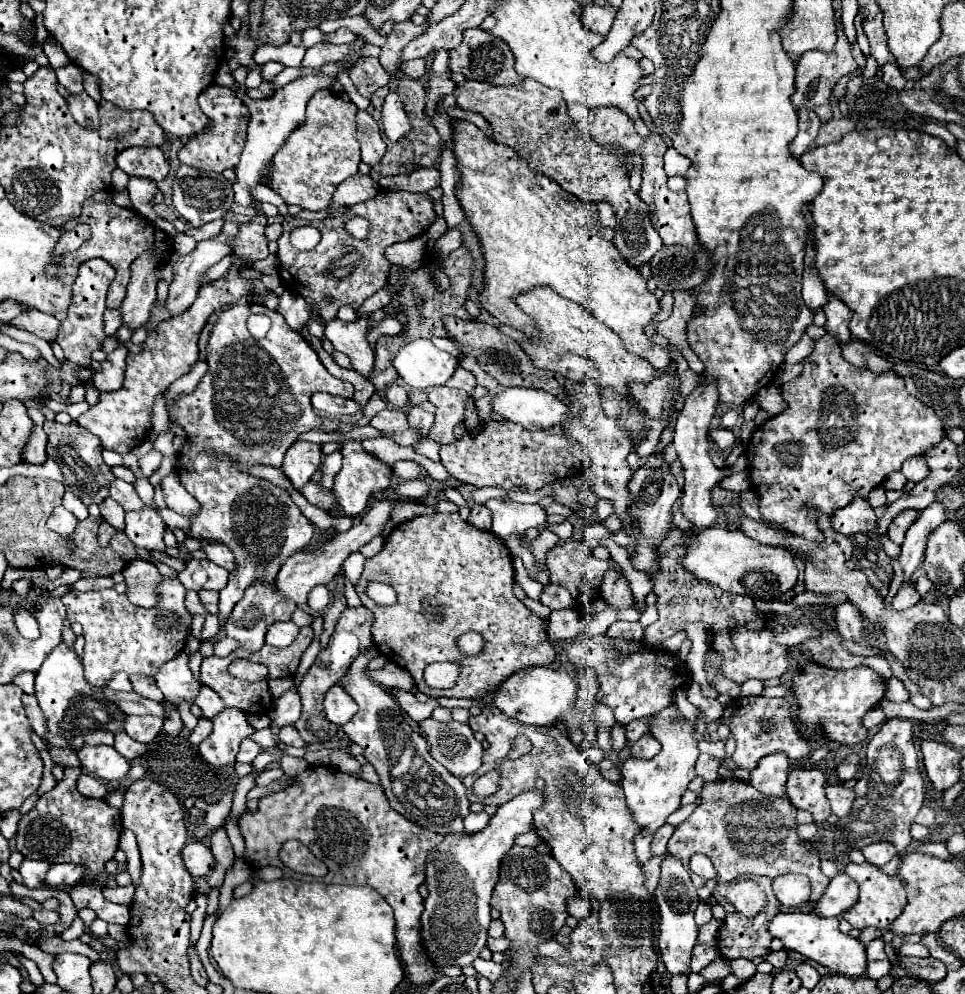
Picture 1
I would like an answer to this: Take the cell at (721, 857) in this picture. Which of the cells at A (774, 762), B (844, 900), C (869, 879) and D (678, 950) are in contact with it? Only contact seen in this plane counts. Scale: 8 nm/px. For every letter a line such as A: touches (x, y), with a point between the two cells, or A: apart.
A: touches (763, 793)
B: touches (821, 895)
C: apart
D: touches (679, 860)

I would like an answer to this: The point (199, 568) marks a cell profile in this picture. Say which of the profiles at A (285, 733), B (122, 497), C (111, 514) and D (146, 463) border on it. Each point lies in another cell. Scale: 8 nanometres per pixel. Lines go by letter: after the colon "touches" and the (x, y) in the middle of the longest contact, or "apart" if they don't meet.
A: apart
B: apart
C: apart
D: apart

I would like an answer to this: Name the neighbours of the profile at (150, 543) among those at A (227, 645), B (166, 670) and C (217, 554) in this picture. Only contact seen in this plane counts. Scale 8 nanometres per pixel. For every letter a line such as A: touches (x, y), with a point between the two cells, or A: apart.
A: apart
B: apart
C: apart

